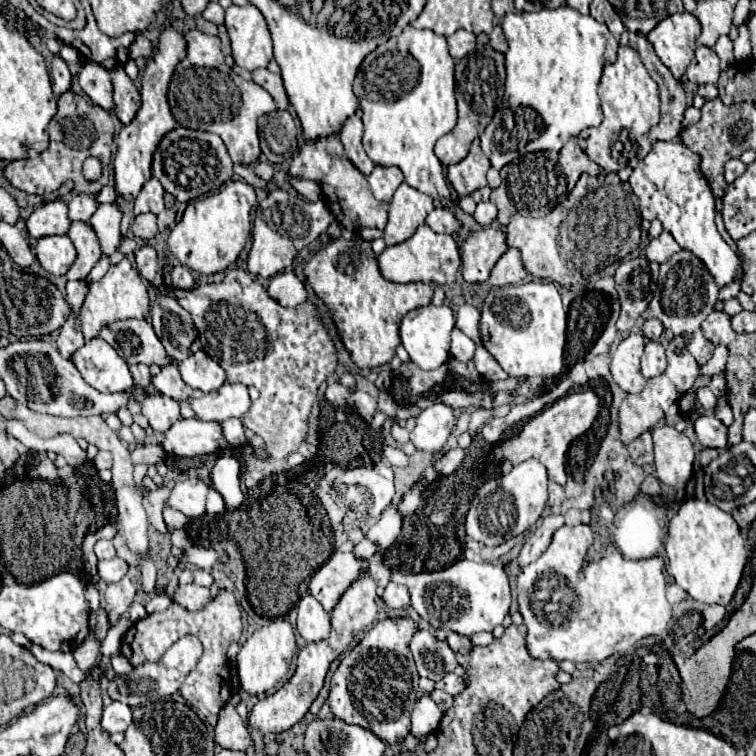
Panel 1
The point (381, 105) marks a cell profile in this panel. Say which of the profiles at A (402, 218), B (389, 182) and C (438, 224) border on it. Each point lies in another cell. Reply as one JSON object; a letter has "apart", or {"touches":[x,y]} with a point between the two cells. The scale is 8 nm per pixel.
{"A":{"touches":[420,191]},"B":{"touches":[393,165]},"C":{"touches":[443,207]}}

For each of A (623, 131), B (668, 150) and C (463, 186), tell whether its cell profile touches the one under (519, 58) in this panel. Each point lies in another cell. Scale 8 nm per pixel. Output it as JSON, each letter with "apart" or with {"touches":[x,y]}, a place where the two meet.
{"A":{"touches":[600,105]},"B":"apart","C":{"touches":[484,153]}}

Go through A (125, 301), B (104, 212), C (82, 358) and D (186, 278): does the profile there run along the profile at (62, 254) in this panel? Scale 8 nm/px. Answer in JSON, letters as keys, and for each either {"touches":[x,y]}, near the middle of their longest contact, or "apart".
{"A":"apart","B":"apart","C":"apart","D":"apart"}

